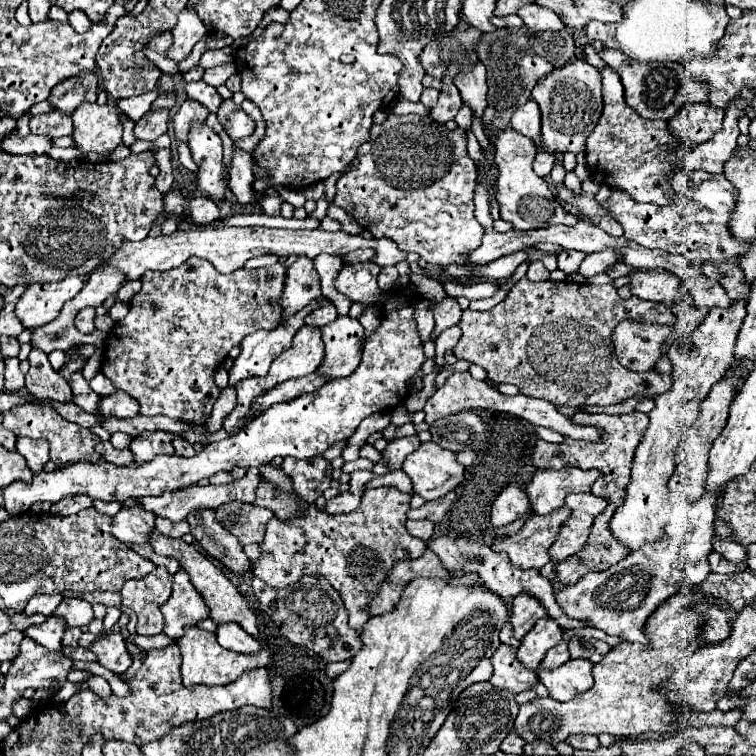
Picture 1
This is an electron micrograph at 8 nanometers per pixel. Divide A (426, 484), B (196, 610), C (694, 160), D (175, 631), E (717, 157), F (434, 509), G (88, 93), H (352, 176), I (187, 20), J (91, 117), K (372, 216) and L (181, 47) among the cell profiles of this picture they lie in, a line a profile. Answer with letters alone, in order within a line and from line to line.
A
B D
C E
F
G
H K
I L
J

